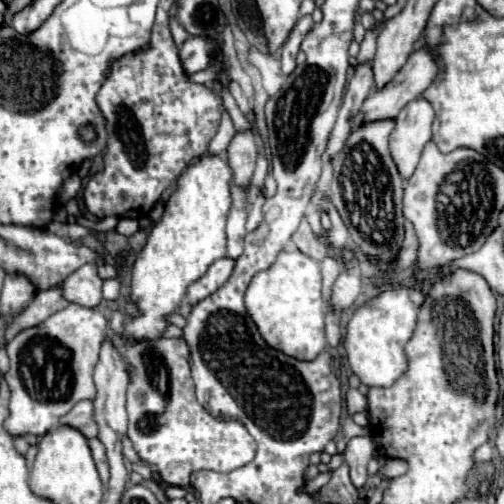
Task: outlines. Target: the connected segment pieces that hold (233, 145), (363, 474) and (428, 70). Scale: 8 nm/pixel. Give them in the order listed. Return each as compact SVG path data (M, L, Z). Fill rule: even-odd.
M253 130L237 132L227 146L227 160L233 170L233 178L239 186L251 184L251 176L255 170L255 158L257 158L255 132Z
M357 436L349 440L345 450L345 460L349 464L349 476L355 488L361 488L367 480L367 462L375 452L375 444L369 442L365 436Z
M421 48L421 50L415 50L407 64L399 70L399 74L381 90L371 90L371 94L367 96L363 108L359 110L359 114L355 116L355 126L363 124L363 122L371 122L371 120L383 120L383 118L395 118L403 106L407 106L411 100L419 98L427 88L429 84L435 80L435 76L439 74L439 66L433 58L433 54L427 50L427 48Z

